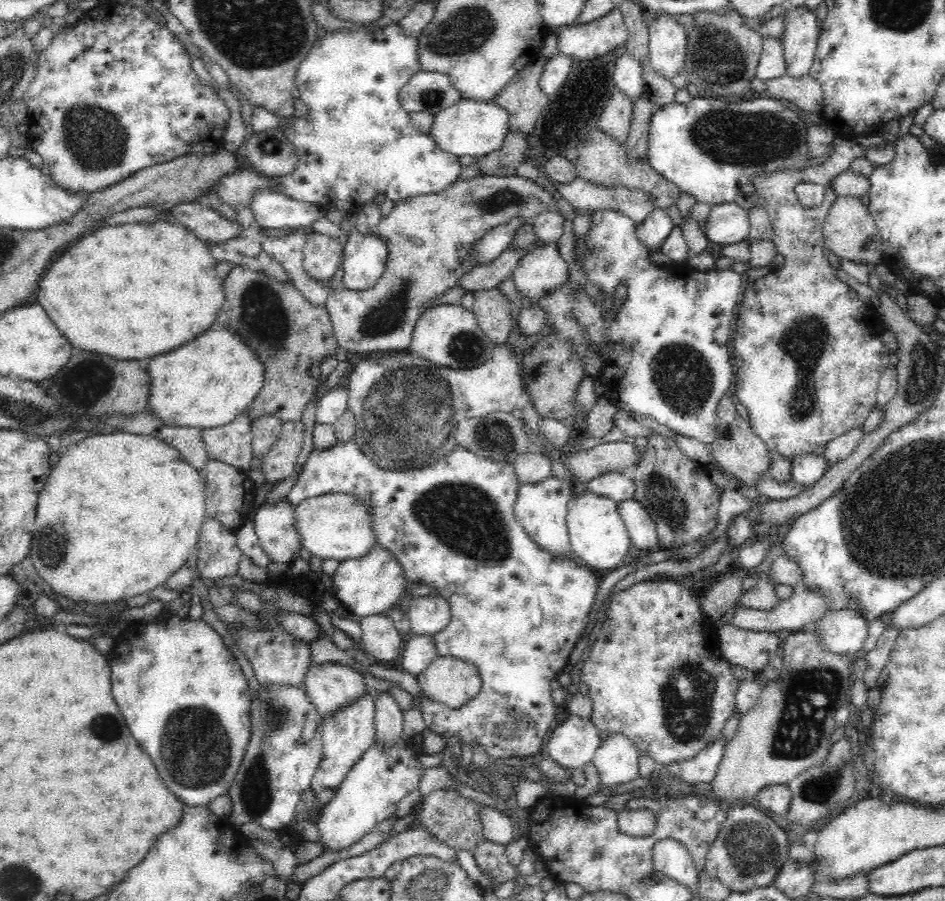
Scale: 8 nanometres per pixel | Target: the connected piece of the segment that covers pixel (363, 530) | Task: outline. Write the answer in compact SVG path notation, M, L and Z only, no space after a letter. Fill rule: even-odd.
M326 494L299 502L293 508L293 529L301 548L318 558L334 558L339 562L364 556L376 543L367 508L351 494Z

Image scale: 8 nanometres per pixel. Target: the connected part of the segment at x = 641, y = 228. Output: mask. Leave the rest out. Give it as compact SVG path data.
M656 208L652 214L646 216L642 222L633 228L638 243L650 251L659 250L668 234L674 228L665 210Z

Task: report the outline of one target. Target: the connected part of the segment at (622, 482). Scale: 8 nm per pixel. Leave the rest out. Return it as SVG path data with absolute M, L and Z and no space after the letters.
M609 472L602 476L592 478L585 484L586 490L598 496L605 496L614 502L625 501L633 498L635 483L632 479L625 478L622 473Z

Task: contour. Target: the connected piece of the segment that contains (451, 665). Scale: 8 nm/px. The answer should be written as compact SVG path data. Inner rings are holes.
M451 657L436 658L415 678L425 698L452 710L472 701L481 688L476 666Z

